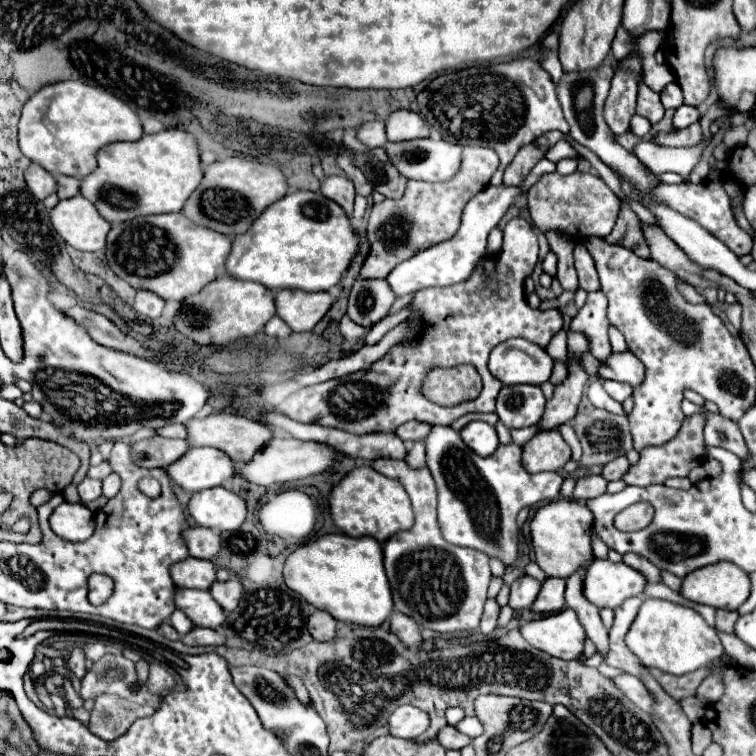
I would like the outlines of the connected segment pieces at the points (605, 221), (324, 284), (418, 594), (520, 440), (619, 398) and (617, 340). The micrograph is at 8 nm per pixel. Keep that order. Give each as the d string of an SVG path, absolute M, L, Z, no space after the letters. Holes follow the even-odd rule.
M558 172L544 174L538 180L538 184L534 184L528 190L528 208L534 226L540 232L560 230L568 234L572 240L588 236L598 236L598 238L608 236L616 224L620 204L622 202L606 186L606 182L588 172L574 172L570 176L562 176Z
M298 190L266 208L242 236L234 238L226 268L240 280L254 280L270 290L302 288L306 292L330 290L358 254L358 234L346 212L320 192ZM306 284L306 286L286 286Z
M378 458L374 460L374 470L400 480L416 514L414 528L398 532L384 542L384 568L392 586L394 610L438 634L476 630L492 576L488 556L478 550L448 544L442 538L436 520L436 486L428 468L412 470L404 460Z
M530 426L530 428L524 428L524 430L512 430L512 432L510 432L510 436L512 436L512 444L516 444L516 446L524 446L534 434L536 434L536 426Z
M604 380L604 390L616 402L624 402L628 396L632 396L632 388L628 388L628 384L620 384L620 382L614 382L614 380Z
M614 326L608 328L608 336L610 336L610 346L612 346L614 352L624 352L624 350L628 350L628 346L626 346L626 342L624 342L624 336L622 336Z

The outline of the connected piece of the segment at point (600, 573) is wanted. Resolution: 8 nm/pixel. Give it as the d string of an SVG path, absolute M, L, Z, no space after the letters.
M594 560L584 576L584 596L588 598L588 602L592 602L598 608L618 608L626 598L632 596L640 596L642 590L646 586L644 576L640 576L640 572L636 572L634 568L626 566L624 562L614 564L610 560Z

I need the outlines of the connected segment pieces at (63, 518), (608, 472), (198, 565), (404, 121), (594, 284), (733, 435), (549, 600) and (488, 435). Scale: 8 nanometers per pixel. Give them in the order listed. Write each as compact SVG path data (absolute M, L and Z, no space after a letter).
M60 504L50 516L52 530L72 542L80 542L92 536L96 530L94 512L82 504Z
M620 456L612 462L608 462L604 468L602 468L602 476L610 482L610 480L620 480L624 476L624 472L628 472L630 464L628 464L628 458L626 456Z
M186 558L180 564L170 568L172 580L178 588L198 588L208 590L216 580L216 568L210 560L196 560Z
M396 110L386 120L386 136L390 142L402 142L414 138L428 138L430 130L420 114L412 110Z
M578 244L574 248L574 266L576 266L578 278L580 278L580 288L584 288L586 292L600 290L600 280L598 280L596 268L594 268L594 260L582 244Z
M704 412L708 416L706 428L704 428L704 436L706 436L706 444L710 446L720 446L726 448L730 452L734 452L742 462L748 458L748 448L746 442L742 438L742 432L738 428L736 422L722 418L720 414L712 414L712 412Z
M546 578L530 610L536 614L560 612L564 608L564 588L566 582L562 578Z
M470 422L468 426L462 428L460 434L462 434L462 440L480 456L490 456L500 446L494 426L486 422Z

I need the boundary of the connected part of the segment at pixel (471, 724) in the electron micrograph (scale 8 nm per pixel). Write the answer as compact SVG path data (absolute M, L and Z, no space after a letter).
M466 716L456 724L456 730L460 730L462 734L466 734L470 738L476 738L482 732L482 724L480 724L480 720L476 716Z

